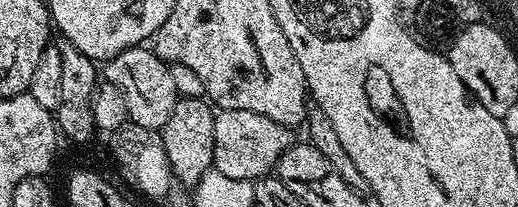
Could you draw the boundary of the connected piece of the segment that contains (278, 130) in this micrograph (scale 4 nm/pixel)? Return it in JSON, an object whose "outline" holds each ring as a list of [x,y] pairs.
{"outline":[[[224,108],[216,111],[213,122],[213,168],[225,174],[225,178],[259,181],[274,169],[279,156],[291,148],[292,129],[281,122],[273,122],[273,118],[265,118],[265,114],[253,114],[253,110],[229,110]]]}

